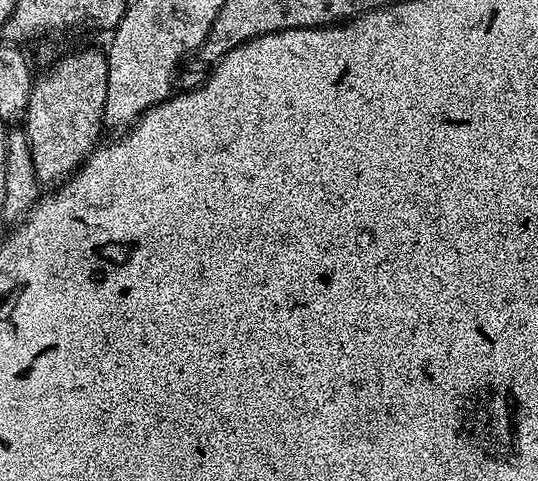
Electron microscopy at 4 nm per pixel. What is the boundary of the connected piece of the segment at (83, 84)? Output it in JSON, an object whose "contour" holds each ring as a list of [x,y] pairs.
{"contour":[[[84,48],[62,57],[53,68],[33,79],[22,127],[28,135],[36,178],[41,185],[63,184],[97,147],[106,106],[107,77],[107,55],[101,49],[99,52],[96,48]]]}

